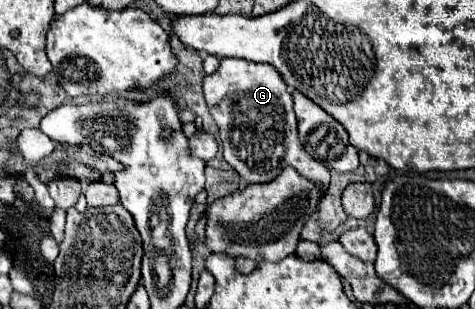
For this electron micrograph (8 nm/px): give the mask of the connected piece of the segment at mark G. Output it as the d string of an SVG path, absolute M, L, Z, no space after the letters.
M224 58L218 72L204 78L208 108L220 128L224 160L240 174L246 184L274 180L286 166L296 168L302 176L328 184L330 172L314 160L300 144L292 96L278 70L270 64Z

